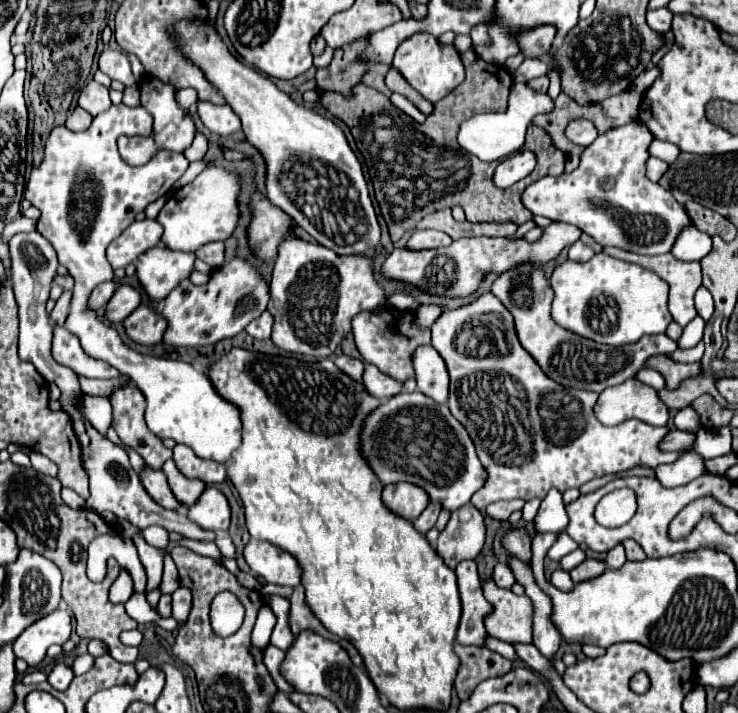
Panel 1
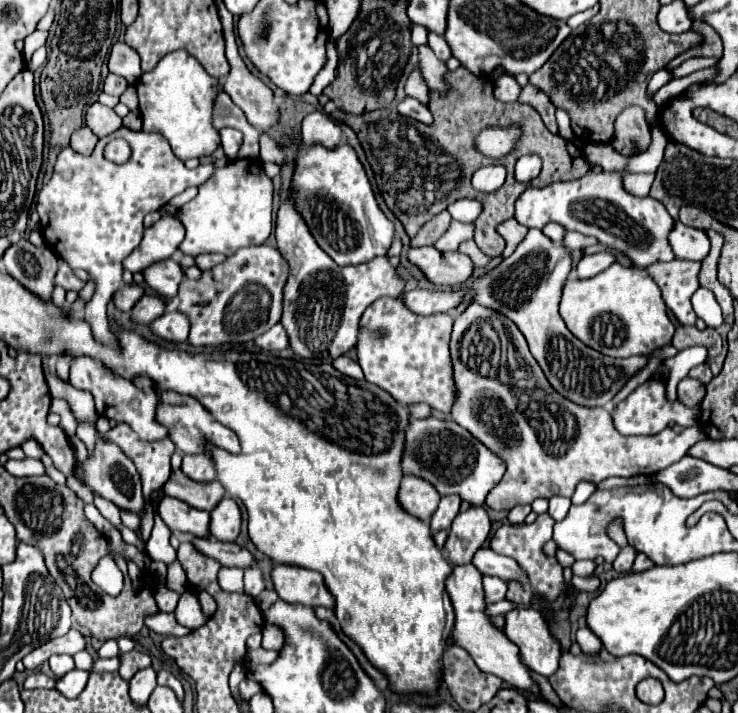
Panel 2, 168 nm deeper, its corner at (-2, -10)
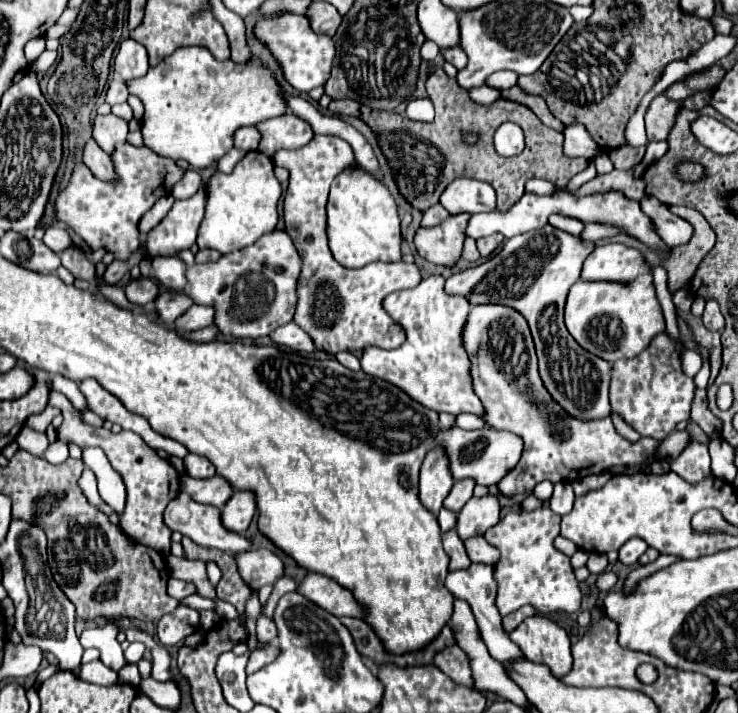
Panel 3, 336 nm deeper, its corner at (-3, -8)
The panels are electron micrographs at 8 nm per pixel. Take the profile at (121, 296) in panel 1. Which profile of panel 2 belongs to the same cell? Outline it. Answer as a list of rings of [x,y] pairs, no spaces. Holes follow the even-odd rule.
[[[142,296],[140,302],[132,308],[132,320],[150,324],[150,320],[160,318],[166,312],[166,300],[160,296]]]

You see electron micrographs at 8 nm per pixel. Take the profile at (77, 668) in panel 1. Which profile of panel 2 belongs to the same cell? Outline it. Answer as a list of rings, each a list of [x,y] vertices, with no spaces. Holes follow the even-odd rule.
[[[120,654],[114,658],[98,658],[92,672],[118,672],[120,668]]]

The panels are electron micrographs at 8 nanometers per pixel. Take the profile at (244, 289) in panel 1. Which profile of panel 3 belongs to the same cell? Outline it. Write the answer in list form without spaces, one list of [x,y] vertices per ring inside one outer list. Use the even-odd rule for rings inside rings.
[[[273,230],[255,244],[221,256],[217,262],[195,264],[187,270],[187,296],[195,304],[217,310],[215,326],[221,336],[259,338],[269,336],[277,326],[293,320],[295,284],[301,272],[301,258],[285,230]]]

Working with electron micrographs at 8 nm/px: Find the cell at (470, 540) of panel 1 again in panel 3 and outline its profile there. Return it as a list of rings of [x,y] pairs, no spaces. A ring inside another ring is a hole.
[[[483,496],[471,498],[467,506],[457,514],[457,534],[461,540],[469,540],[473,536],[483,536],[489,528],[499,522],[499,498]]]

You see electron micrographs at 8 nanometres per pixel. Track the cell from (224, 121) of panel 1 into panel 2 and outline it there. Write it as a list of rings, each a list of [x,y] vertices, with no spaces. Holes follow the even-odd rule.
[[[222,128],[220,136],[222,136],[222,148],[224,148],[226,158],[234,160],[238,156],[238,150],[242,144],[242,134],[236,132],[234,128]]]

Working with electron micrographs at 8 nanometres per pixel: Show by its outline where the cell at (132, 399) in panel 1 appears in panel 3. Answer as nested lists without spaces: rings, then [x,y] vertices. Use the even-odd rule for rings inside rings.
[[[51,392],[49,404],[55,408],[61,408],[63,412],[63,424],[57,428],[57,438],[65,444],[77,444],[81,450],[89,446],[99,446],[105,450],[111,466],[121,474],[125,486],[127,486],[127,506],[121,516],[121,528],[135,538],[135,542],[149,546],[157,552],[169,552],[171,548],[171,530],[163,524],[163,510],[165,506],[179,494],[179,474],[177,470],[161,458],[153,448],[145,446],[145,442],[129,432],[121,430],[119,434],[113,434],[107,428],[93,428],[89,424],[83,424],[79,420],[79,412],[73,408],[73,404],[59,392]]]

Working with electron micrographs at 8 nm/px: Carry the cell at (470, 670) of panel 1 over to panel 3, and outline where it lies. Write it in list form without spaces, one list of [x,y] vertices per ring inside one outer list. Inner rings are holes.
[[[447,646],[443,652],[439,652],[439,654],[435,656],[433,664],[435,664],[445,676],[449,676],[453,682],[475,690],[473,672],[471,672],[471,666],[469,666],[469,656],[467,656],[459,646]]]

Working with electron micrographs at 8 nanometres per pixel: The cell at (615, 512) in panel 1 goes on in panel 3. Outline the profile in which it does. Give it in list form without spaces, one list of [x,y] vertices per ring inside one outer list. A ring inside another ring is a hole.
[[[631,538],[631,540],[627,540],[621,546],[621,550],[619,550],[619,562],[625,564],[625,566],[631,566],[631,564],[635,564],[639,560],[639,556],[645,550],[647,550],[647,546],[645,546],[645,542],[641,538]]]

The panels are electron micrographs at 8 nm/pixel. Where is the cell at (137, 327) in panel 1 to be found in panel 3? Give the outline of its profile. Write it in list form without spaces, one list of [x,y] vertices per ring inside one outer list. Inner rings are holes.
[[[191,306],[185,314],[175,320],[175,328],[179,330],[201,330],[213,324],[213,308],[209,306]]]

